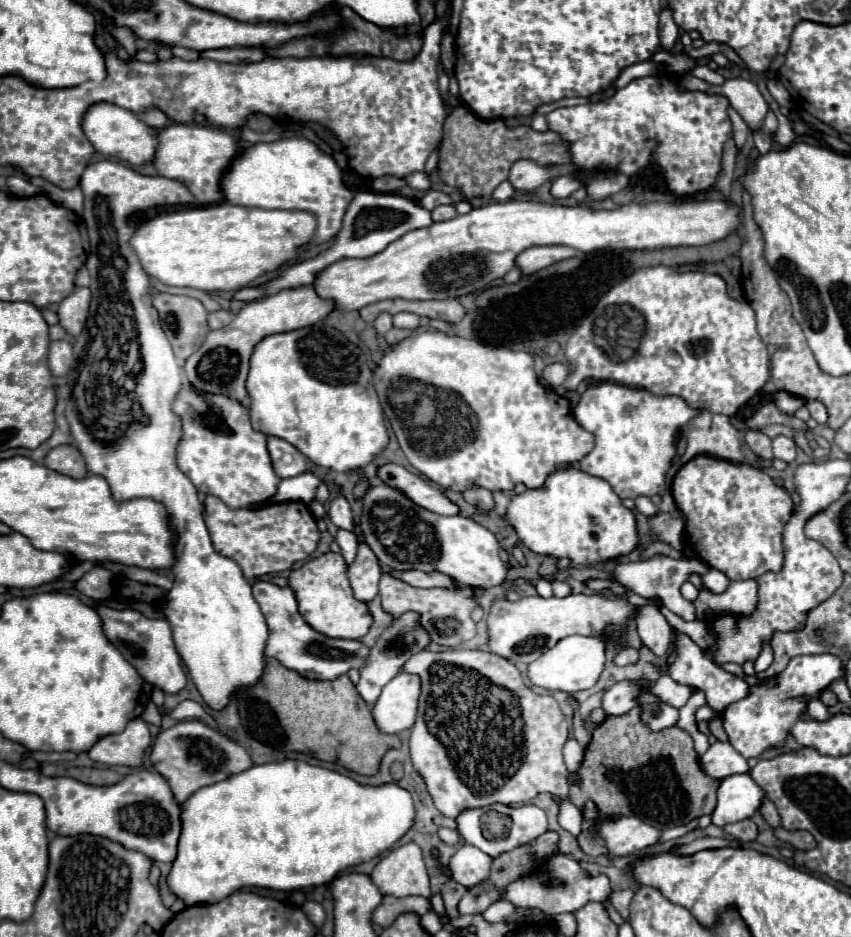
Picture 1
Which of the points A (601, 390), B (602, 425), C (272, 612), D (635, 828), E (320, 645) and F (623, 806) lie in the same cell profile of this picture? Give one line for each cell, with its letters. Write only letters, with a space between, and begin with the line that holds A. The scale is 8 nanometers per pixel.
A B
C E
D
F

